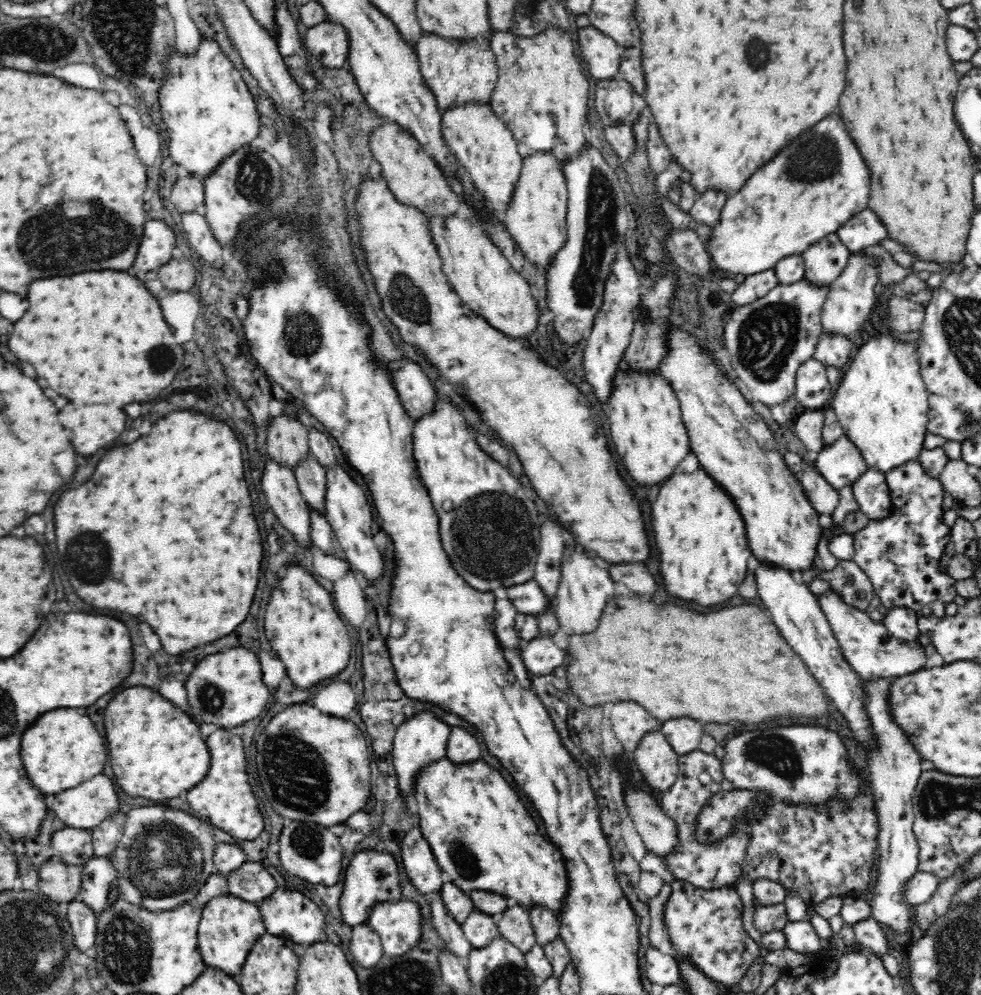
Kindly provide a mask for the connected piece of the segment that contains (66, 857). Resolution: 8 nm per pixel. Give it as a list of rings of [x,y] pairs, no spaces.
[[[65,827],[57,830],[51,837],[53,859],[71,865],[83,865],[95,856],[90,830]]]

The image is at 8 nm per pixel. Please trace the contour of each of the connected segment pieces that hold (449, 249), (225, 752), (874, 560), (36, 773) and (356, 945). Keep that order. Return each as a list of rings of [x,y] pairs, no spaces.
[[[454,216],[428,218],[432,239],[442,259],[443,271],[461,301],[490,326],[506,336],[529,337],[538,332],[540,309],[531,285],[518,274],[500,249],[474,220]]]
[[[216,730],[210,734],[206,740],[212,756],[212,766],[208,770],[208,776],[194,786],[188,792],[188,802],[190,808],[200,816],[206,818],[210,824],[216,828],[228,832],[230,836],[238,840],[254,840],[260,836],[264,830],[264,820],[260,814],[260,808],[254,800],[252,788],[248,784],[248,774],[246,774],[246,760],[244,760],[244,748],[240,736],[230,734],[226,730]]]
[[[907,460],[903,465],[885,473],[886,484],[891,492],[892,515],[882,521],[870,521],[856,534],[853,534],[855,556],[853,562],[858,565],[872,581],[874,592],[880,597],[882,609],[900,606],[917,612],[926,604],[935,605],[937,610],[954,602],[956,580],[948,575],[948,570],[940,571],[940,560],[946,544],[951,541],[951,529],[944,524],[944,488],[939,479],[932,478],[916,460]]]
[[[52,710],[42,714],[22,738],[22,762],[24,768],[41,793],[57,795],[74,788],[84,780],[100,774],[108,760],[104,738],[98,734],[92,720],[78,710]]]
[[[367,923],[350,929],[348,952],[360,966],[366,968],[374,966],[380,959],[385,958],[381,938]]]

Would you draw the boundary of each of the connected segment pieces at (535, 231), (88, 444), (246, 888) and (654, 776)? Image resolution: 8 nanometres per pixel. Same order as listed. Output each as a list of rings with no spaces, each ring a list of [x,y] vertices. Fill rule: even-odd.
[[[538,151],[522,157],[520,178],[503,215],[503,225],[521,253],[546,271],[556,252],[566,244],[567,184],[562,166],[551,152]]]
[[[68,404],[60,412],[60,422],[78,454],[94,454],[116,440],[126,428],[126,412],[110,406]]]
[[[250,858],[227,874],[229,894],[259,904],[276,890],[274,877],[264,866],[251,862]]]
[[[660,728],[648,732],[631,757],[649,791],[664,793],[679,776],[680,755],[668,744]]]

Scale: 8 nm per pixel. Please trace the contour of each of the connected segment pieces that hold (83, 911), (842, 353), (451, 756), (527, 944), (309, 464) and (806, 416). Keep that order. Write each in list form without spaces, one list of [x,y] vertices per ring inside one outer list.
[[[74,900],[67,903],[67,919],[76,948],[82,952],[92,948],[97,935],[97,914],[84,902]]]
[[[822,331],[819,336],[813,357],[822,361],[824,366],[834,366],[839,372],[844,372],[853,359],[857,348],[850,339],[842,334],[832,334]]]
[[[453,726],[447,740],[447,751],[445,757],[454,764],[462,762],[472,762],[480,759],[480,742],[472,733],[462,729],[462,727]]]
[[[520,905],[508,907],[496,919],[500,934],[508,942],[527,953],[537,944],[535,930],[528,911]]]
[[[308,452],[306,458],[293,469],[302,497],[310,508],[325,515],[326,469]]]
[[[800,410],[792,421],[795,435],[808,451],[820,452],[826,444],[822,440],[824,413],[820,410]]]

